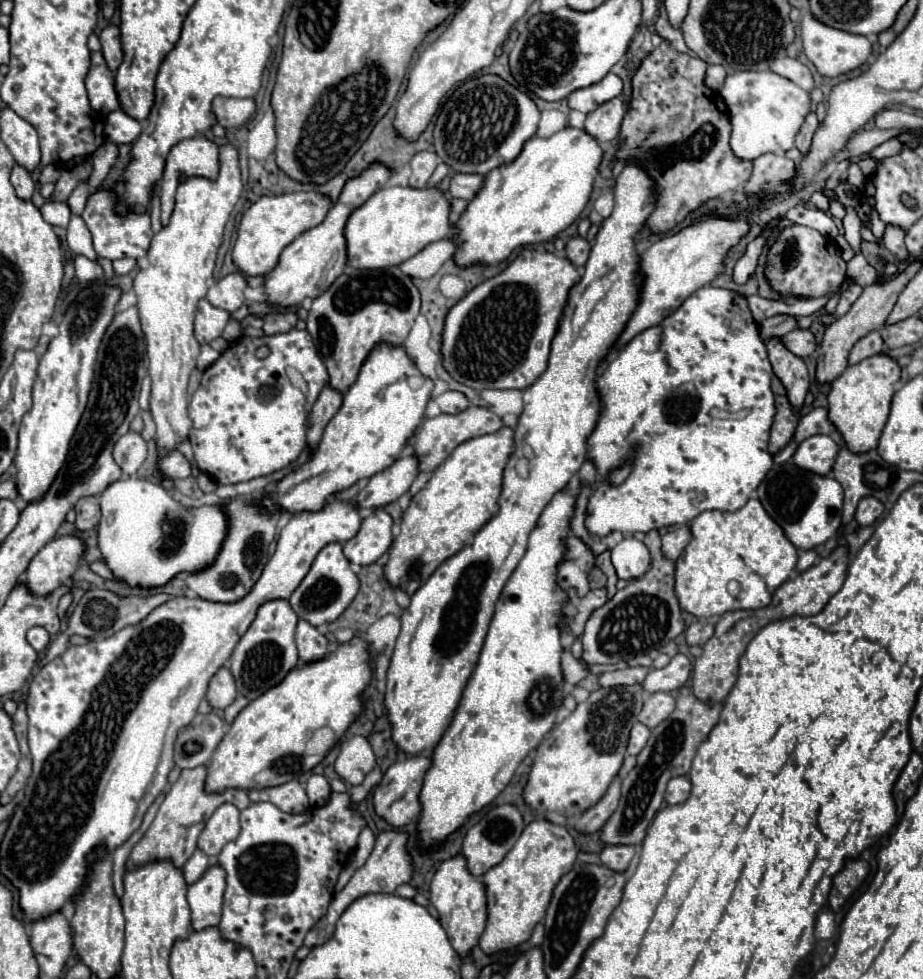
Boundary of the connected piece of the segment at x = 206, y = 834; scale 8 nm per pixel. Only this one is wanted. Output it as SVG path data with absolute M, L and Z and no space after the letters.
M223 803L211 815L205 829L201 831L197 847L209 857L217 857L221 853L221 849L239 835L239 831L241 831L239 809L231 803Z

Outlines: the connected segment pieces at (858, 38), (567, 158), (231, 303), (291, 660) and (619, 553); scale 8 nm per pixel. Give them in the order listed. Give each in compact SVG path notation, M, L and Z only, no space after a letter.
M807 13L801 21L801 37L803 37L803 51L809 57L809 61L817 67L817 71L825 77L837 77L843 73L849 73L865 63L865 59L871 55L871 43L865 35L845 33L841 29L833 29L821 21L817 21L811 13Z
M565 127L551 137L531 137L525 141L517 159L485 175L483 187L455 223L459 233L453 239L461 241L455 261L461 267L473 263L497 265L521 245L557 237L585 209L601 159L603 149L599 141L585 133L585 129Z
M233 273L233 275L227 275L227 277L219 279L207 291L205 299L213 307L219 307L219 309L225 309L225 311L233 313L233 311L237 311L245 303L245 297L243 297L245 287L247 287L247 283L245 283L243 275L241 273Z
M273 599L261 605L251 627L239 639L229 657L229 669L237 681L237 689L249 701L283 681L283 677L299 663L295 647L295 627L299 617L293 613L289 599Z
M625 537L611 549L611 563L619 579L641 579L651 563L645 543L637 537Z

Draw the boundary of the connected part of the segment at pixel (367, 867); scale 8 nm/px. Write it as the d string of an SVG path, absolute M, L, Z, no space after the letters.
M383 831L377 835L377 843L369 855L369 859L365 861L363 867L359 867L355 871L355 875L351 877L351 881L345 885L345 889L341 893L337 893L325 913L325 917L307 933L303 945L307 947L317 947L317 945L323 945L325 941L331 939L333 931L335 931L335 923L337 919L341 917L341 913L361 895L367 895L367 893L395 893L395 889L403 883L409 883L411 881L411 875L413 875L413 859L407 851L407 841L409 841L409 835L405 831Z

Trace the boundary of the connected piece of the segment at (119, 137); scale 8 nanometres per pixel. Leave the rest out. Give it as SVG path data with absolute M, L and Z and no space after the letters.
M121 109L113 111L107 115L107 123L105 123L105 139L117 145L123 143L133 143L141 133L141 123L133 117L129 117L127 113L123 113Z

